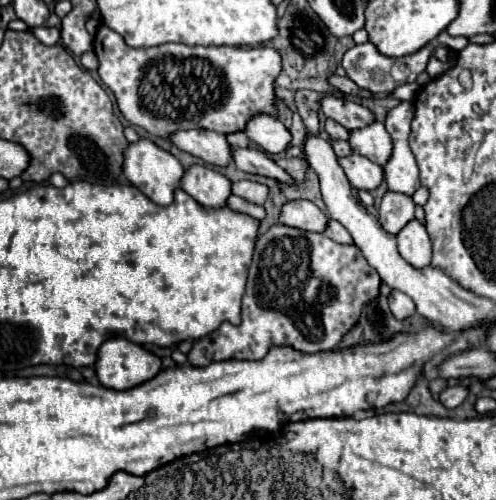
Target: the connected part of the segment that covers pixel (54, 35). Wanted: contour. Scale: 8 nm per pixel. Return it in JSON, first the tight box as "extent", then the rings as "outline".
{"extent":[31,28,59,46],"outline":[[[35,28],[31,30],[35,38],[47,46],[55,46],[59,42],[59,30],[57,28]]]}

